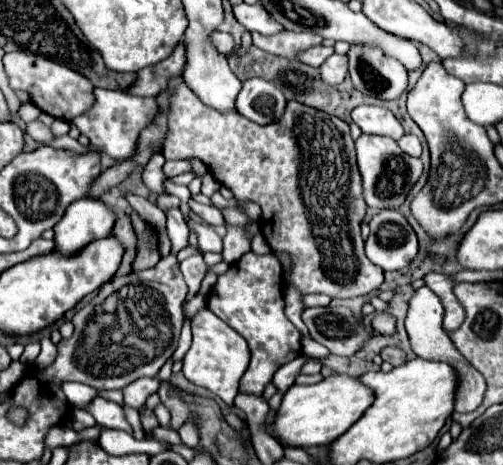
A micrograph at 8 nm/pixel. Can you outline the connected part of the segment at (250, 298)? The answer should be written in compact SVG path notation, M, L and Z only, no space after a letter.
M244 254L240 260L230 264L228 272L218 276L208 300L208 310L222 318L230 328L242 334L250 346L252 360L240 380L240 394L262 396L272 374L286 362L300 356L300 332L284 314L284 278L282 266L274 254L258 256Z

